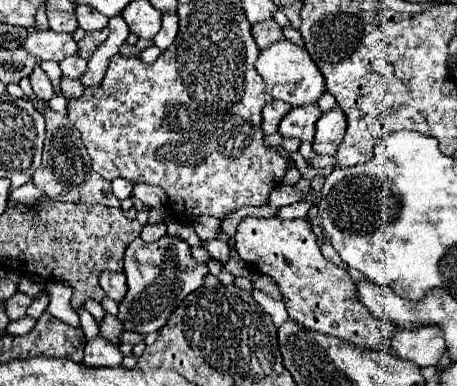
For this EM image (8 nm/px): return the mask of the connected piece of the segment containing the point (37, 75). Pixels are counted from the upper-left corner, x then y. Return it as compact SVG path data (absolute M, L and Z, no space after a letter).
M36 65L36 69L32 71L30 75L30 81L32 81L32 89L34 89L34 95L40 99L40 101L50 101L54 97L54 89L52 89L52 83L48 79L48 75L42 71L42 67Z

